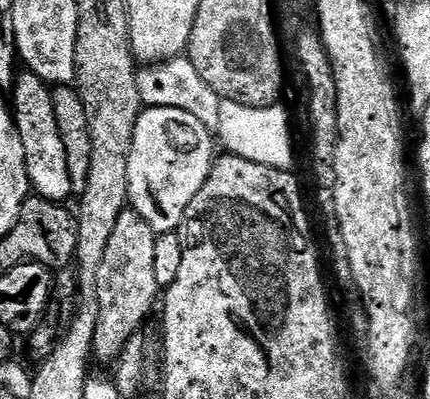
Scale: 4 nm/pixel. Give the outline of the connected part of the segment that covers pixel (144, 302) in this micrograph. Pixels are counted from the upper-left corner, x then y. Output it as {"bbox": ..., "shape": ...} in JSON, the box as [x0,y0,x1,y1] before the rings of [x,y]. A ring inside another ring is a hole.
{"bbox":[93,208,160,362],"shape":[[[127,208],[116,219],[115,228],[108,247],[104,251],[104,259],[97,269],[97,301],[96,331],[94,332],[93,360],[113,362],[123,347],[142,325],[146,312],[150,309],[150,301],[157,302],[160,297],[160,287],[153,273],[153,248],[156,234],[148,222],[140,218],[138,212]]]}

